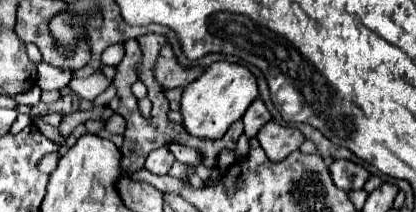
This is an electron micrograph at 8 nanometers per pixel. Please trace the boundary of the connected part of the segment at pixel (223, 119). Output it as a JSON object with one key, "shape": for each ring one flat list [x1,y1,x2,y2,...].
{"shape":[[214,61,204,75,200,75,194,83,190,83,184,89,182,95,182,125,186,127,188,133,196,137,208,137,208,139,218,139,226,133,226,129,242,119,246,113,246,107,258,97,258,81,250,73,248,67,238,65,238,63,228,63,228,61]]}

